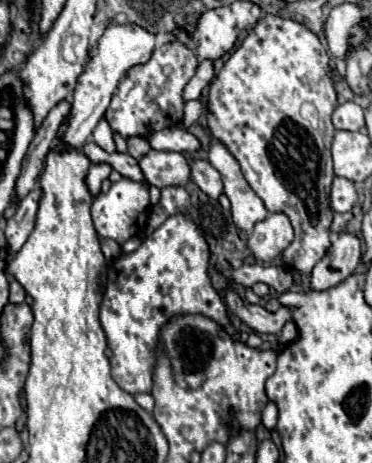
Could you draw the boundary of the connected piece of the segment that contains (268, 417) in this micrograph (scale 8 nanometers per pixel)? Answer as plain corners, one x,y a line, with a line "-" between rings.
268,403
262,411
262,425
272,431
276,427
276,405
274,403

